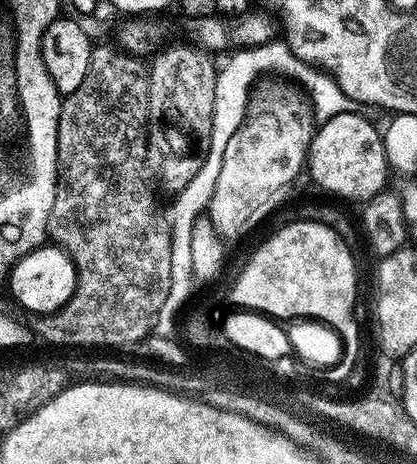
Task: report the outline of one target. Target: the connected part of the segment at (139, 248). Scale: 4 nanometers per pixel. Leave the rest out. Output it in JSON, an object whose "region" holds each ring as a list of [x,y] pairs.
{"region":[[[104,42],[93,47],[90,54],[90,70],[86,70],[86,78],[82,78],[82,86],[78,86],[74,94],[63,97],[60,101],[56,135],[56,193],[48,219],[48,235],[51,243],[72,259],[72,264],[76,268],[76,289],[72,297],[56,312],[35,317],[35,335],[41,336],[48,344],[73,344],[76,348],[124,348],[127,344],[139,345],[153,331],[153,325],[157,323],[157,316],[166,301],[171,282],[171,236],[164,236],[164,232],[160,232],[160,224],[152,220],[152,206],[158,200],[148,200],[148,188],[144,188],[144,180],[140,180],[140,160],[144,160],[144,72],[140,72],[140,56],[132,55],[112,44],[111,46],[108,42]]]}

